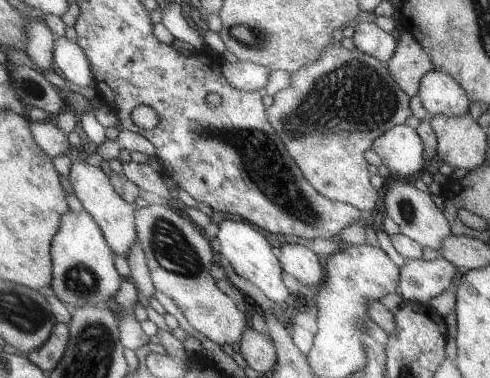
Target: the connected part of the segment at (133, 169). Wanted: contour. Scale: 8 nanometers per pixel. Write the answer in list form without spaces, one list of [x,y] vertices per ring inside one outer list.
[[[134,161],[122,163],[123,174],[126,175],[132,183],[135,183],[142,192],[156,193],[162,199],[166,199],[170,204],[176,201],[170,197],[169,188],[162,181],[162,173],[156,172],[150,164],[138,164]]]

